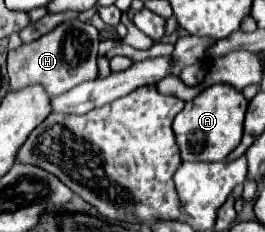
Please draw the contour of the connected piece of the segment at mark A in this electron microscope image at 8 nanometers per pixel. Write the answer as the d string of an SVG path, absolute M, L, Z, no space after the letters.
M211 85L195 101L185 103L185 109L173 121L173 133L181 161L225 161L225 157L241 141L245 111L247 99L243 93L235 93L235 89L229 85Z

